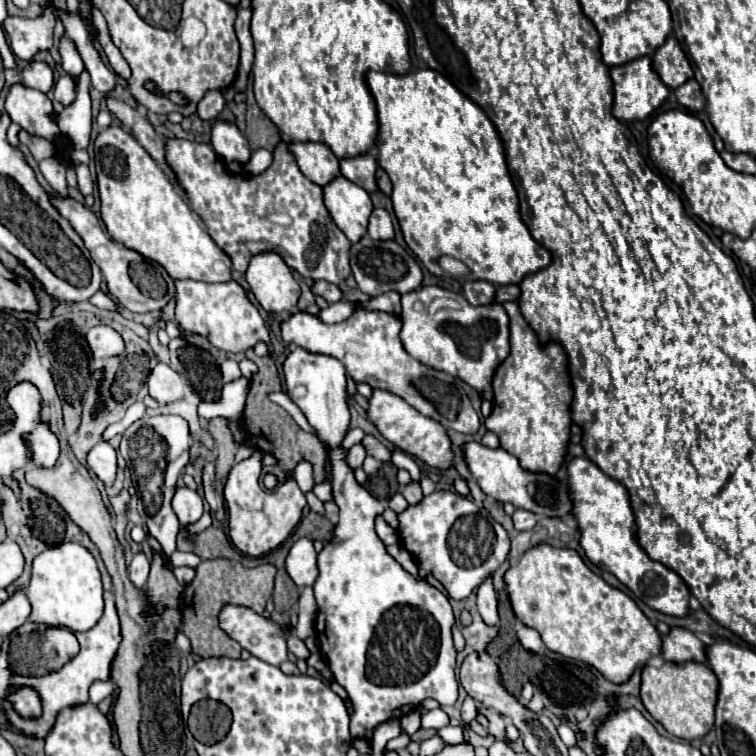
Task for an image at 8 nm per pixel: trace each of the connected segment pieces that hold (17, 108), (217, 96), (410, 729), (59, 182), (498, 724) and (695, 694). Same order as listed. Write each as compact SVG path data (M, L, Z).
M13 83L7 99L5 111L9 113L11 121L19 123L31 135L39 135L45 139L55 139L59 135L59 127L47 113L53 113L53 105L45 93L25 87L23 83Z
M207 91L197 105L197 115L205 121L213 121L221 113L223 105L225 105L225 101L223 101L221 91Z
M419 709L407 713L407 715L401 719L401 729L403 729L405 733L409 733L409 735L413 735L419 727L421 727L421 713L419 713Z
M49 157L49 159L39 163L39 169L41 169L43 177L47 179L47 183L57 191L57 195L69 197L67 195L67 181L65 181L65 165L63 165L63 161L55 161L55 157Z
M477 705L477 713L481 713L481 715L485 715L487 717L487 721L489 721L489 733L495 737L495 739L503 739L503 741L507 741L505 739L505 721L503 721L503 717L499 717L499 713L495 713L493 709L489 709L489 707L485 707L485 705Z
M669 663L661 667L647 665L641 673L641 701L655 721L659 721L671 735L693 741L705 737L715 723L719 681L713 669L705 663Z

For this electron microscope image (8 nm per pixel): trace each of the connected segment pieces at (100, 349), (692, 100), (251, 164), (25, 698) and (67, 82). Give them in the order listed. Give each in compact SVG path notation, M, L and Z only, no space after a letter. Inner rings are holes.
M99 325L99 327L93 327L89 333L87 333L87 343L95 355L95 359L105 359L105 357L117 357L117 355L123 355L125 351L125 341L121 339L121 335L107 327L107 325Z
M695 79L685 81L681 87L675 89L675 97L679 101L679 105L683 105L687 111L703 111L705 107L705 97L701 91L701 85Z
M257 149L257 151L253 151L251 153L251 157L249 157L249 161L243 165L245 167L245 171L247 173L263 173L269 165L271 165L271 153L267 151L267 149Z
M23 687L21 691L13 693L9 697L9 701L13 703L15 711L23 717L37 717L41 713L41 699L35 693L35 689L31 689L31 687Z
M69 75L59 77L59 81L57 81L55 87L53 87L53 93L55 93L55 99L57 99L63 107L71 105L71 103L75 101L75 81L73 81L73 77L69 77Z

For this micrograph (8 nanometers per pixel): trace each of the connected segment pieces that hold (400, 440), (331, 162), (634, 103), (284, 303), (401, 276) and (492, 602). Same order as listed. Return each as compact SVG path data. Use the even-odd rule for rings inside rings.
M373 389L369 397L369 407L367 407L367 419L377 427L377 431L397 449L419 457L427 467L435 469L451 469L453 467L453 449L451 449L451 439L441 423L437 423L431 417L425 417L417 409L413 409L407 401L401 397L385 391L385 389Z
M291 143L291 151L301 173L321 187L341 175L339 159L323 143Z
M639 57L627 65L611 67L613 79L613 115L621 121L635 121L649 117L669 95L669 87L661 81L661 77L653 69L651 57Z
M277 253L255 255L247 269L247 281L267 313L285 313L297 307L301 297L299 283Z
M363 237L359 243L351 245L351 269L359 289L369 297L387 291L397 291L403 295L417 289L423 281L423 271L417 259L395 241L375 241L371 237Z
M491 577L485 579L485 581L479 585L479 591L477 591L477 607L479 607L479 613L481 613L483 621L485 621L489 627L499 625L497 593L495 593L495 589L493 589Z

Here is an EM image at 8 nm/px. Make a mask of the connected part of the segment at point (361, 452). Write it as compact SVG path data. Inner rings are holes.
M361 443L355 445L355 447L351 447L351 449L347 451L347 457L345 457L347 465L349 465L353 471L363 465L363 459L365 459L365 447L363 447Z

